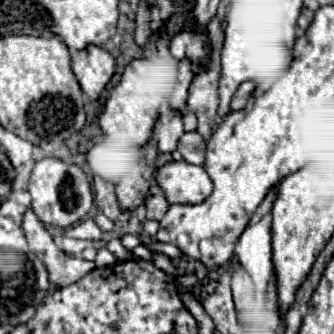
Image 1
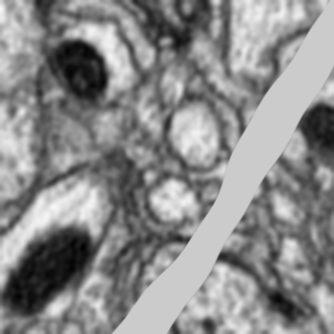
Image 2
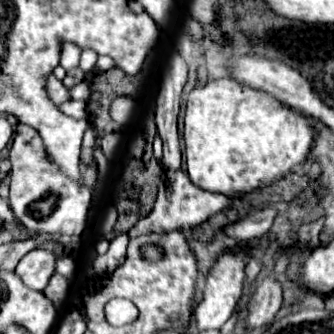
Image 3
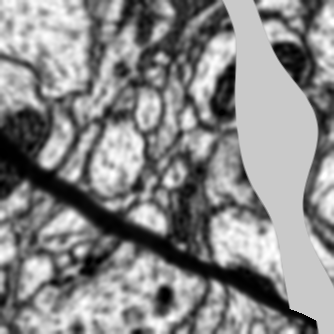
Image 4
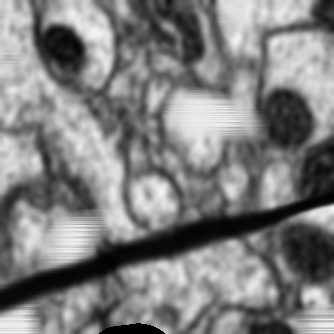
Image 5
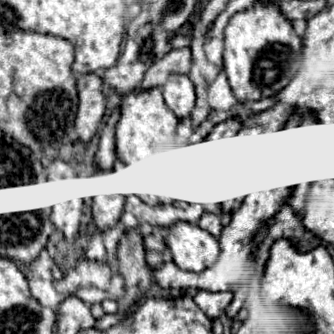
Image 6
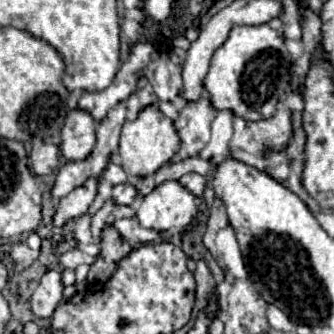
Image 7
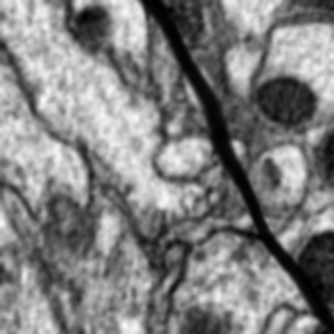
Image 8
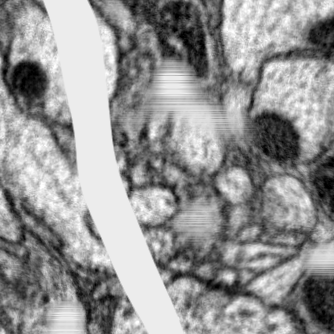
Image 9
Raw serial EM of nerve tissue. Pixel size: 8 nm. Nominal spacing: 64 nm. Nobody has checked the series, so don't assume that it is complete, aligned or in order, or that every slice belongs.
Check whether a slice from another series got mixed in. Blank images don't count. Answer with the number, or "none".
3

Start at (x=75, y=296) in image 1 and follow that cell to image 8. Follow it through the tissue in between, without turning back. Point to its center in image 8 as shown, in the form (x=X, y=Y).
(x=233, y=282)

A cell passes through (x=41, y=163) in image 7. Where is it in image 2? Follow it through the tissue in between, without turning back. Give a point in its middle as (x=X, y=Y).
(x=323, y=176)

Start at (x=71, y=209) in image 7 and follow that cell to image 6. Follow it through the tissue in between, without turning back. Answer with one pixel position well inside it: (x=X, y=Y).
(x=107, y=206)

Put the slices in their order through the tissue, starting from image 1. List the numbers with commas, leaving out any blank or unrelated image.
1, 8, 9, 5, 6, 4, 2, 7

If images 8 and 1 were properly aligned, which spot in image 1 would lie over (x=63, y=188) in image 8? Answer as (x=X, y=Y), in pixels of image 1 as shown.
(x=300, y=215)

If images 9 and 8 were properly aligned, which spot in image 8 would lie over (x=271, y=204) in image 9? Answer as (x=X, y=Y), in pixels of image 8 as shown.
(x=264, y=176)

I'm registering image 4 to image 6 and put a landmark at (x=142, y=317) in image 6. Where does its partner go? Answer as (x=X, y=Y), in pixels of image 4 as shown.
(x=127, y=251)

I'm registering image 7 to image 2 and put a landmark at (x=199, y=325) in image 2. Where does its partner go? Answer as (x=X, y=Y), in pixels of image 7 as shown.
(x=169, y=311)

